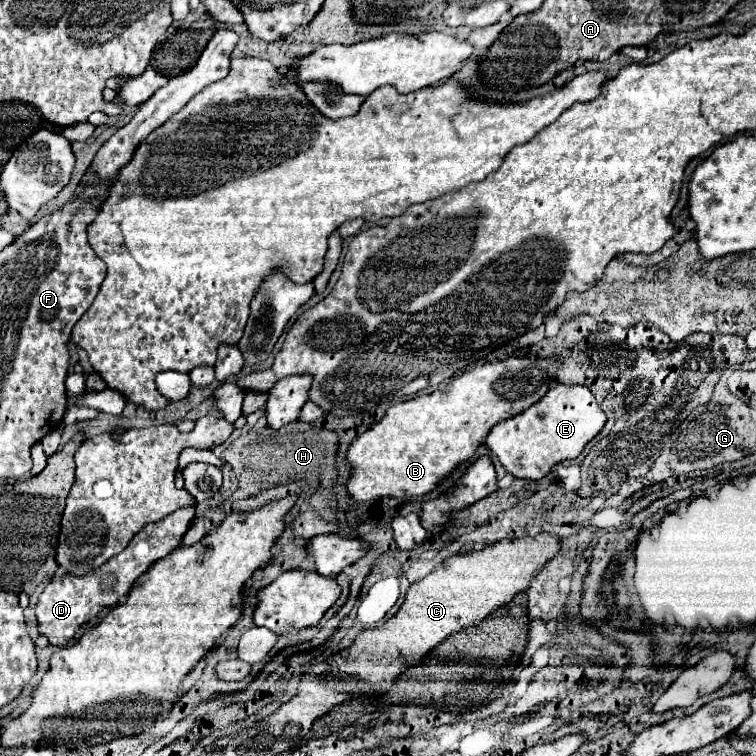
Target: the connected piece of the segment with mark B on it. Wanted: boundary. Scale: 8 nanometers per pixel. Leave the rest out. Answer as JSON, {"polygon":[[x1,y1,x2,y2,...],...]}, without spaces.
{"polygon":[[508,357,506,361,486,363,462,373,448,385,448,389,436,389,430,395,418,395,390,407,376,425,366,429,362,435,356,435,348,447,346,461,350,467,350,479,346,483,346,491,350,495,352,509,378,497,418,497,430,493,442,477,454,471,458,463,474,455,498,421,518,415,548,391,550,381,556,377,556,365,558,361,554,359]]}

